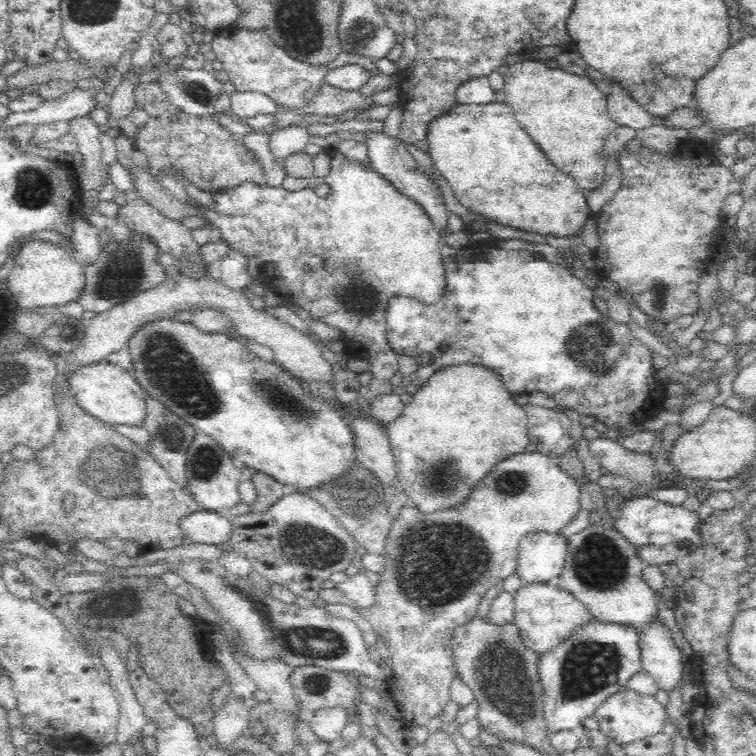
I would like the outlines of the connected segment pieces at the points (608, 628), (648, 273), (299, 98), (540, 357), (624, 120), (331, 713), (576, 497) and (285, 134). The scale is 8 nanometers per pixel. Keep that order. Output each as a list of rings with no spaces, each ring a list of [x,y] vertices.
[[[590,622],[570,640],[562,642],[538,660],[538,672],[544,689],[543,717],[548,737],[560,730],[583,728],[585,718],[606,698],[627,687],[628,680],[643,670],[639,632],[632,626]]]
[[[635,138],[630,139],[626,147],[621,150],[619,156],[619,166],[621,170],[620,188],[609,199],[598,213],[597,235],[599,244],[595,248],[596,270],[609,281],[616,282],[622,290],[626,290],[628,294],[632,294],[635,304],[644,312],[648,318],[658,323],[660,320],[672,321],[684,314],[693,314],[696,316],[698,308],[700,308],[700,296],[698,296],[698,282],[700,282],[700,270],[704,266],[702,260],[706,260],[710,254],[710,244],[722,240],[721,234],[725,226],[722,218],[719,216],[724,200],[732,194],[741,192],[742,181],[736,180],[731,173],[730,168],[726,168],[721,164],[716,164],[716,158],[710,156],[696,156],[692,146],[682,148],[682,157],[680,160],[674,160],[676,152],[672,154],[662,153],[660,151],[644,148]]]
[[[230,26],[216,33],[210,45],[236,90],[262,93],[282,105],[301,107],[323,84],[323,76],[328,74],[326,66],[312,67],[294,61],[294,58],[290,59],[290,56],[262,31],[242,31]]]
[[[495,247],[490,248],[478,261],[466,261],[463,255],[459,253],[444,259],[444,265],[448,290],[444,294],[444,298],[440,298],[440,302],[436,302],[434,306],[422,306],[421,302],[414,302],[414,299],[390,298],[386,308],[387,345],[398,355],[412,356],[420,361],[419,367],[412,373],[414,384],[421,385],[425,383],[431,374],[436,373],[442,367],[462,364],[483,366],[489,372],[497,374],[503,387],[512,394],[543,392],[556,402],[558,408],[564,406],[564,408],[574,410],[578,416],[592,416],[596,422],[604,424],[610,430],[618,430],[618,432],[624,426],[632,424],[632,422],[642,423],[647,418],[653,417],[664,410],[663,401],[666,397],[664,382],[658,382],[653,376],[655,369],[652,366],[652,351],[650,351],[650,348],[644,346],[634,334],[631,334],[630,328],[626,325],[617,325],[610,317],[596,309],[592,287],[573,276],[566,266],[562,266],[560,263],[551,263],[527,249],[496,250]]]
[[[614,91],[606,97],[612,121],[619,126],[626,126],[626,128],[633,128],[638,131],[650,129],[656,125],[653,116],[636,101],[631,100],[626,92]]]
[[[324,708],[309,715],[309,725],[320,740],[330,744],[341,738],[341,732],[351,718],[351,712],[342,708]]]
[[[518,452],[514,453],[500,462],[496,466],[496,470],[492,470],[486,476],[478,488],[474,490],[474,496],[470,498],[470,502],[466,502],[466,506],[458,506],[458,510],[444,510],[442,514],[418,514],[418,509],[410,508],[408,504],[406,508],[400,510],[396,517],[396,522],[391,525],[391,530],[387,541],[387,554],[385,557],[384,572],[380,574],[380,581],[375,586],[376,604],[371,608],[360,608],[354,606],[354,610],[361,615],[361,618],[372,625],[377,638],[384,638],[386,646],[390,649],[391,660],[389,662],[392,670],[392,678],[387,682],[390,698],[393,705],[400,710],[403,718],[403,726],[411,729],[413,726],[426,726],[428,722],[432,722],[434,718],[438,718],[438,714],[442,714],[444,706],[451,700],[450,685],[454,682],[455,672],[453,672],[453,662],[451,657],[451,640],[453,632],[458,626],[465,625],[470,622],[477,614],[480,601],[486,592],[498,584],[502,583],[510,574],[514,574],[517,565],[520,542],[528,535],[535,533],[560,534],[560,530],[566,528],[576,519],[576,514],[580,513],[580,493],[577,481],[571,478],[567,472],[562,471],[554,461],[548,456],[544,456],[541,452]]]
[[[288,126],[269,134],[269,149],[276,164],[284,164],[284,160],[292,154],[298,154],[309,143],[310,134],[306,128]]]

